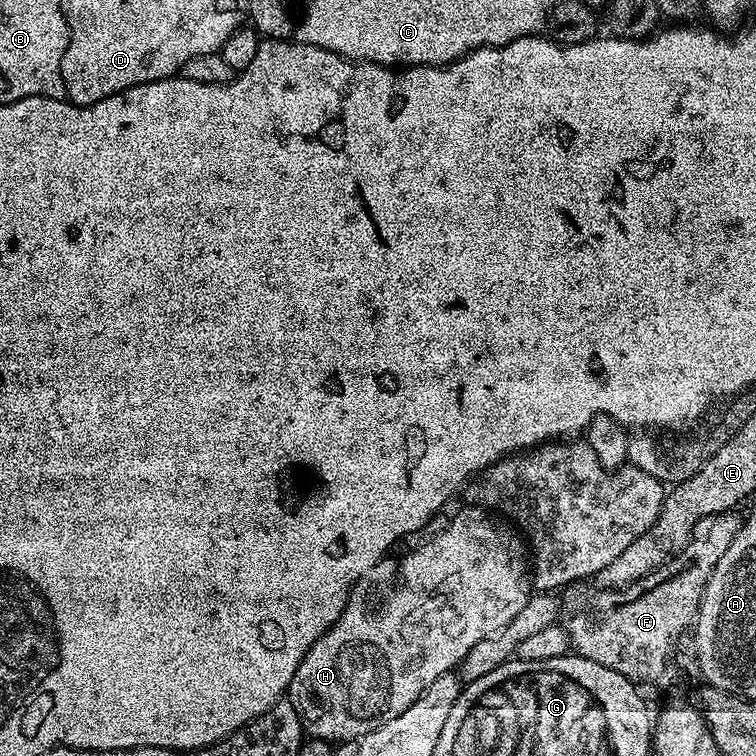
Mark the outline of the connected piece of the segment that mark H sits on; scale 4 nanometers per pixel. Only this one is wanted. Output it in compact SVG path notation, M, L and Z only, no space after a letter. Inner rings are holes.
M464 506L464 509L449 522L445 532L438 533L421 548L406 553L400 561L392 560L393 558L379 560L374 566L370 566L370 570L366 570L366 574L362 574L362 578L356 580L356 585L348 591L348 601L342 614L334 622L334 626L330 626L330 630L326 630L326 634L322 634L322 638L318 638L314 646L310 646L286 693L286 699L294 706L294 710L298 710L301 721L306 722L309 737L329 742L359 740L360 737L370 734L370 730L378 730L378 726L390 722L390 718L398 718L402 710L409 708L427 690L434 678L453 671L468 653L470 646L474 646L474 642L482 642L486 634L494 634L494 630L505 628L514 618L514 614L518 614L518 610L526 606L530 595L530 556L521 533L515 527L499 522L504 523L487 508Z

